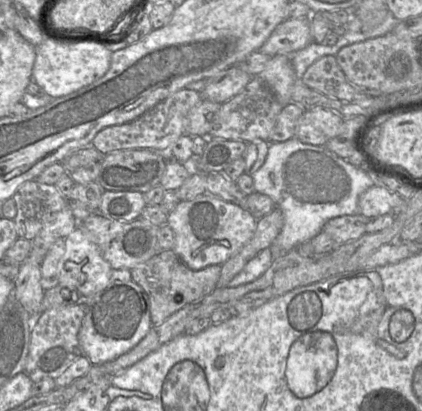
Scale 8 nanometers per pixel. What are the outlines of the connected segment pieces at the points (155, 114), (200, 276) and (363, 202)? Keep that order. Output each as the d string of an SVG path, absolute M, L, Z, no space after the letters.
M183 88L135 120L110 126L99 131L91 145L104 155L129 149L149 149L154 152L168 153L170 146L182 135L186 134L186 119L189 111L203 99L201 93Z
M163 250L130 270L131 280L140 285L149 298L153 326L162 324L185 305L212 293L221 275L221 265L192 270L172 250Z
M373 185L359 197L359 214L366 217L396 214L404 207L406 201L381 185Z

